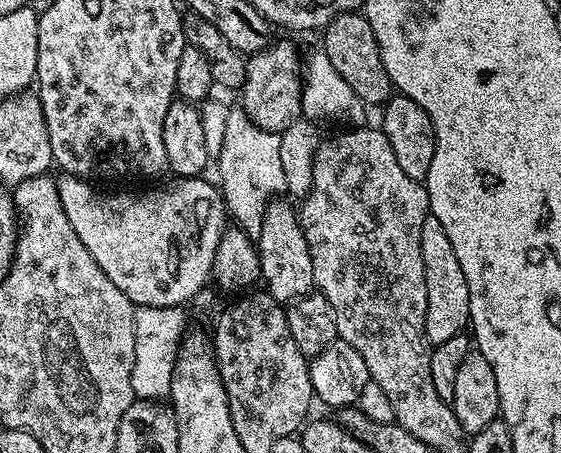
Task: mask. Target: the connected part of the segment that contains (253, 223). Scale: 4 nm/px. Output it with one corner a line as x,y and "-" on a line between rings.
240,106
225,116
225,129
221,132
221,153
216,153
215,168
221,175
219,187
225,198
225,207
228,215
235,219
236,227
246,232
250,238
261,234
263,214
267,206
274,199
276,192
285,192
283,182
283,165
279,163
280,135
268,132
255,126
247,118
247,114

